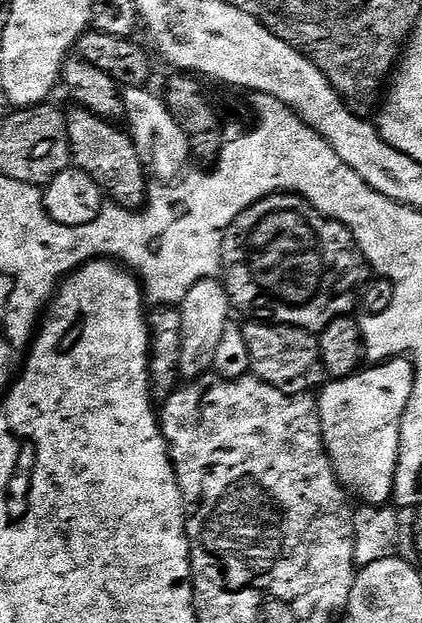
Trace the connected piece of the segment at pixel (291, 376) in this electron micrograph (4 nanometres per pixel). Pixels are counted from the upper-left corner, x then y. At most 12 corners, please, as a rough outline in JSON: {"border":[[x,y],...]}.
{"border":[[242,327],[253,378],[289,395],[327,382],[317,334]]}

